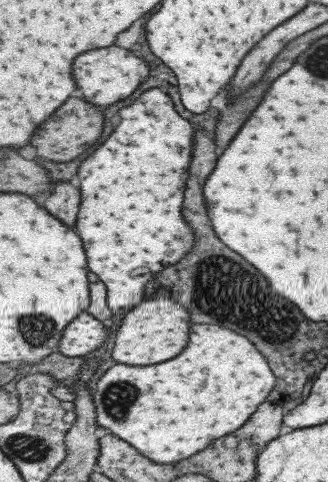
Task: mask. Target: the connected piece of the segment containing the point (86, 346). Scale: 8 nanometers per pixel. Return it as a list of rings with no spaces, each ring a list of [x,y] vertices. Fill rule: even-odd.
[[[83,313],[64,331],[60,347],[61,353],[68,357],[88,358],[88,356],[92,356],[92,353],[95,350],[102,349],[106,340],[108,340],[109,328],[107,327],[107,324],[97,317],[91,316],[89,313]]]

